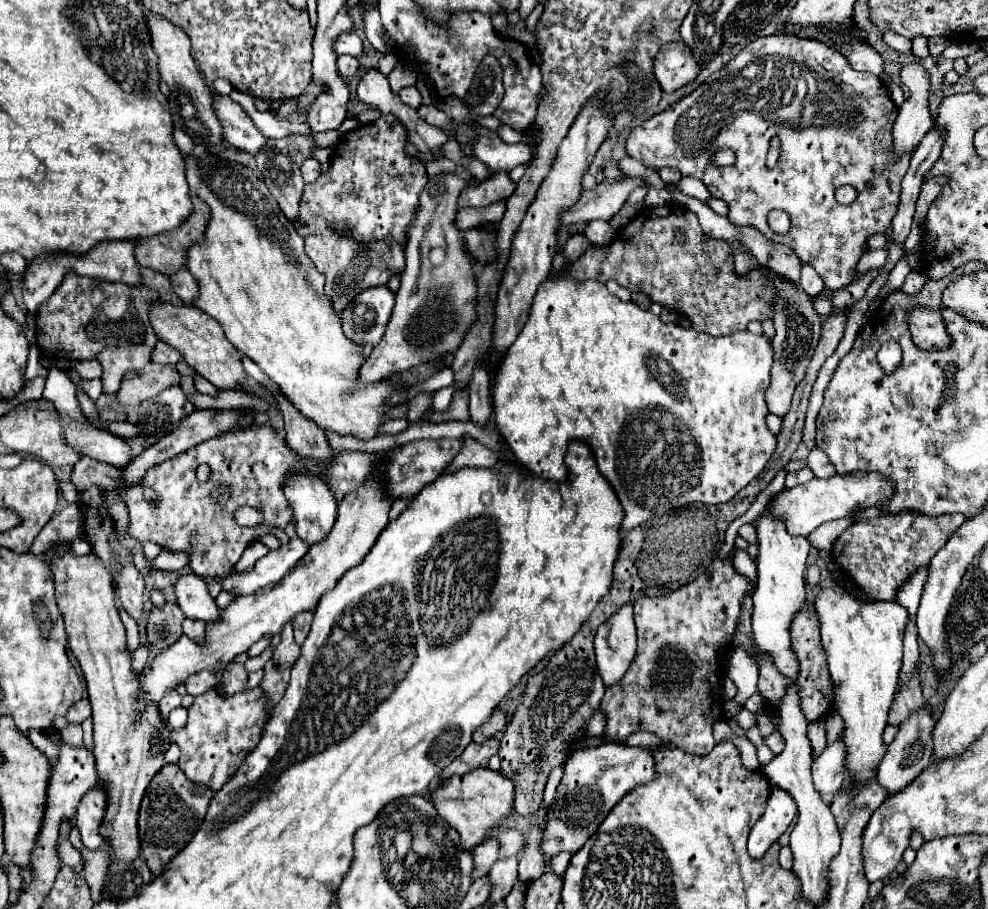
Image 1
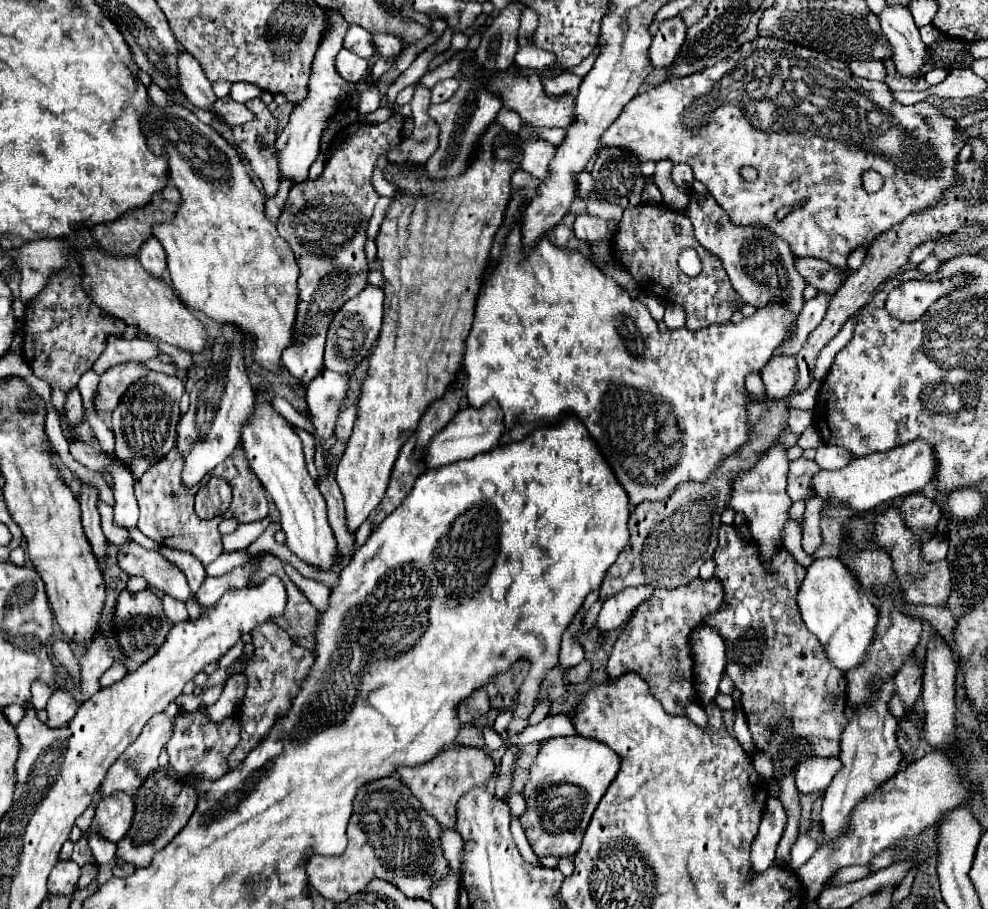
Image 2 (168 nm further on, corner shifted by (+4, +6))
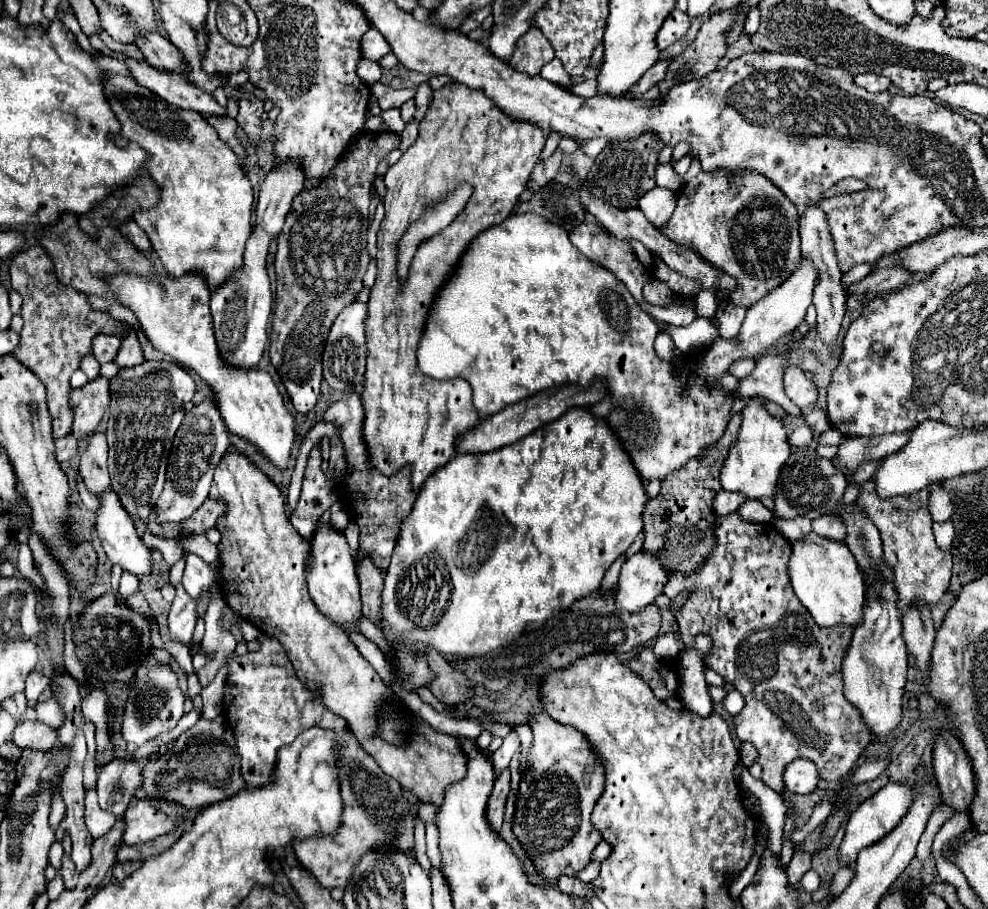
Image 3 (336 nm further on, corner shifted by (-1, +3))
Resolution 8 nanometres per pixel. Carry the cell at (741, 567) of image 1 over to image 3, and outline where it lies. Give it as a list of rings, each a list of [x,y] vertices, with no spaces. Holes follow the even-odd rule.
[[[737,513],[729,517],[717,515],[715,523],[717,549],[701,571],[691,577],[673,573],[663,589],[669,599],[681,593],[681,589],[695,589],[695,595],[677,613],[681,641],[687,643],[687,637],[695,637],[695,633],[711,633],[711,637],[715,637],[715,653],[711,653],[709,667],[727,683],[733,683],[745,699],[743,711],[733,719],[735,733],[741,741],[753,743],[759,751],[763,783],[775,791],[783,791],[783,771],[787,763],[797,757],[811,759],[821,779],[839,779],[853,767],[869,743],[869,733],[859,711],[851,707],[843,695],[841,663],[851,643],[851,629],[819,629],[811,617],[807,617],[807,609],[799,605],[789,583],[787,563],[791,559],[791,543],[773,523],[747,523],[739,519]]]

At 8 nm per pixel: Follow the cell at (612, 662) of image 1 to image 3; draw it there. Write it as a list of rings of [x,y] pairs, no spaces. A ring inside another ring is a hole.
[[[637,553],[621,567],[615,607],[619,611],[639,611],[653,603],[667,583],[667,573],[659,565],[657,557]]]

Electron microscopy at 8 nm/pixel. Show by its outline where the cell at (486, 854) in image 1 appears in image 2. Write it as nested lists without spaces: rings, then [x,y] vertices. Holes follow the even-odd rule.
[[[442,828],[442,854],[448,860],[450,868],[460,876],[460,856],[462,856],[462,838],[456,830]]]

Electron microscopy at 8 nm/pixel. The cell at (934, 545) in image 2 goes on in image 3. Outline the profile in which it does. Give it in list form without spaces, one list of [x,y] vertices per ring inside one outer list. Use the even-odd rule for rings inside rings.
[[[945,521],[945,523],[933,523],[933,533],[937,537],[937,545],[941,549],[949,549],[951,541],[953,541],[953,523]]]

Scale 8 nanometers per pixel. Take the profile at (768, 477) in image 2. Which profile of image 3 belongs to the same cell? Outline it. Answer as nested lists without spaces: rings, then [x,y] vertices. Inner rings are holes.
[[[753,397],[741,413],[743,413],[743,425],[739,429],[735,445],[729,449],[729,455],[723,463],[721,485],[725,491],[741,493],[749,499],[775,497],[779,473],[791,455],[791,445],[787,441],[783,421],[771,417],[765,411],[761,397]]]

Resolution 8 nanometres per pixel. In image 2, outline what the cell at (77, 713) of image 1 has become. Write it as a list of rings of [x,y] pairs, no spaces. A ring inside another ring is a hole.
[[[56,690],[52,694],[52,698],[48,700],[48,720],[46,726],[48,728],[60,728],[64,726],[78,710],[78,704],[68,694],[62,690]]]

